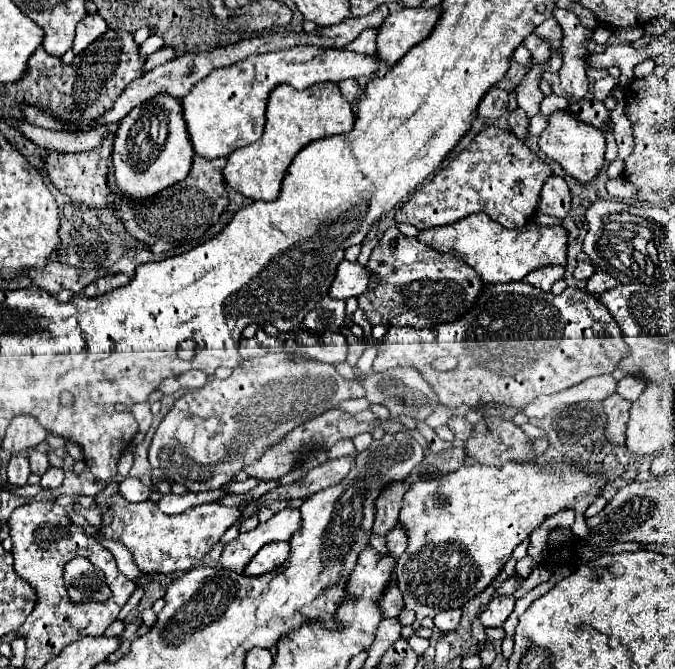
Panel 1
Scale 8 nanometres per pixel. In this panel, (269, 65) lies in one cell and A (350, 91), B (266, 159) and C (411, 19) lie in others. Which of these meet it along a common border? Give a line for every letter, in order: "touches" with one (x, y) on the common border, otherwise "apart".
A: touches (347, 78)
B: touches (266, 108)
C: touches (378, 59)

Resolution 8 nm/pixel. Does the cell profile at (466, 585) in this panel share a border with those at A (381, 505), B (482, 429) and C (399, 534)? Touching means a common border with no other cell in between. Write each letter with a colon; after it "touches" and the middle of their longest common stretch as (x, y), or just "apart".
A: touches (402, 501)
B: touches (506, 462)
C: touches (407, 538)

